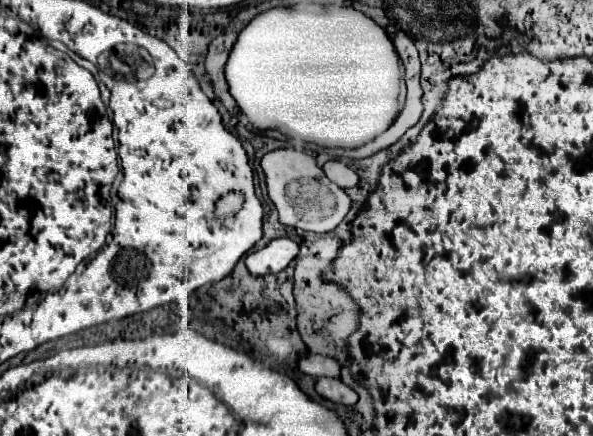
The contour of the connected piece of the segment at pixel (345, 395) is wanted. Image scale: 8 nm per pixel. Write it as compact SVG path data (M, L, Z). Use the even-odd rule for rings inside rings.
M319 378L319 382L315 384L315 390L321 398L331 400L335 404L343 404L343 406L353 406L357 402L357 394L343 384L341 380L327 380L327 378Z

